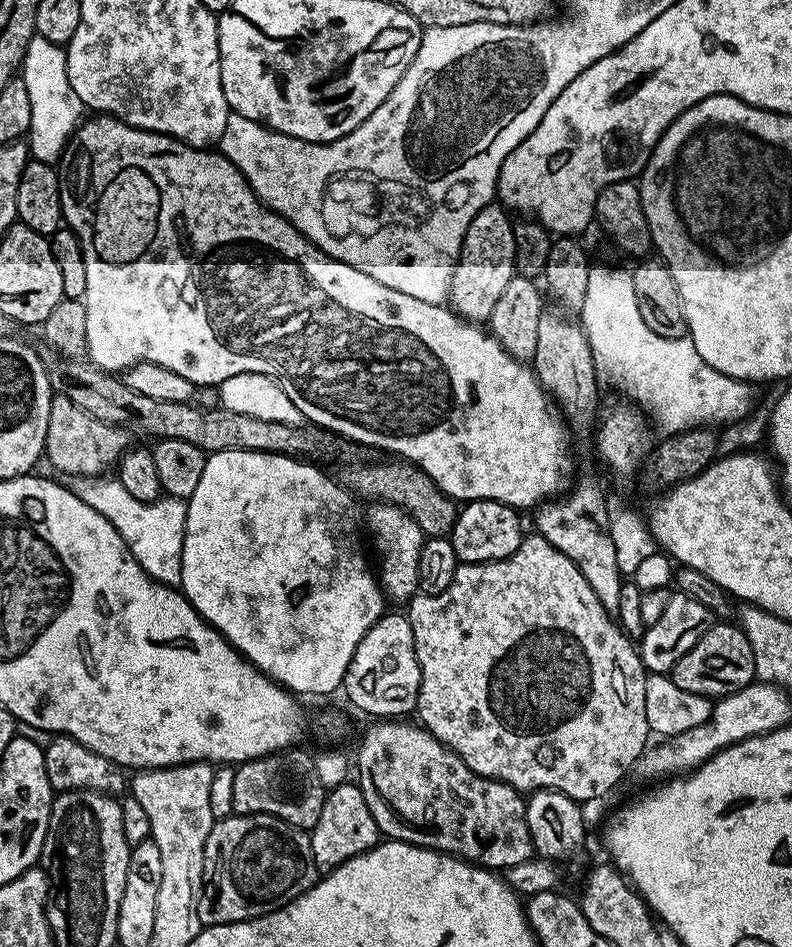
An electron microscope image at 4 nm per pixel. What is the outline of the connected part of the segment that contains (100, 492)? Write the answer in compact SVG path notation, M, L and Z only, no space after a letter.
M84 478L75 485L77 496L86 502L102 518L109 520L122 534L126 546L134 554L138 566L146 570L154 579L163 584L179 585L182 578L182 546L184 545L184 531L186 530L187 503L183 500L161 498L151 500L149 504L138 498L133 498L122 486L119 479L112 478Z

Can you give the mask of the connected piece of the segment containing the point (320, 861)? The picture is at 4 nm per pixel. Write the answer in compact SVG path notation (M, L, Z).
M356 782L344 783L325 795L322 814L318 814L318 822L310 830L310 835L314 862L317 869L324 874L334 871L342 866L342 862L358 854L369 852L382 840L374 822L374 814L370 814L370 806L366 806L366 798Z

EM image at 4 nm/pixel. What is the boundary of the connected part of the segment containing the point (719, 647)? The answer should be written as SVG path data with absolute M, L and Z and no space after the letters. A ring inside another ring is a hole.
M714 622L682 658L672 667L670 673L674 686L690 694L702 694L709 698L729 696L742 690L756 680L754 650L746 638L744 629L732 622Z

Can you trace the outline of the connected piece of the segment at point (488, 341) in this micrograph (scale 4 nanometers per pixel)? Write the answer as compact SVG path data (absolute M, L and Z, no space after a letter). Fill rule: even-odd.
M96 114L91 118L93 120L85 119L69 139L62 157L63 163L68 163L68 173L63 173L60 190L63 223L79 238L86 262L83 302L89 361L102 371L115 374L123 373L125 368L140 360L154 362L166 366L166 370L174 370L174 374L186 378L194 386L219 386L226 378L234 378L234 374L262 374L276 381L286 398L290 398L293 409L299 415L301 412L309 425L327 428L357 445L369 444L372 448L381 448L384 451L381 453L418 465L457 502L501 500L517 510L532 510L565 491L568 475L572 472L572 456L568 453L569 425L559 407L554 406L548 393L541 388L531 367L506 354L491 332L479 323L463 320L451 307L410 298L410 294L402 294L402 290L390 290L390 286L382 286L378 278L370 278L370 274L362 274L362 270L326 255L317 244L307 240L291 220L272 211L252 191L240 168L219 151L191 148L173 136L132 128L114 116Z

